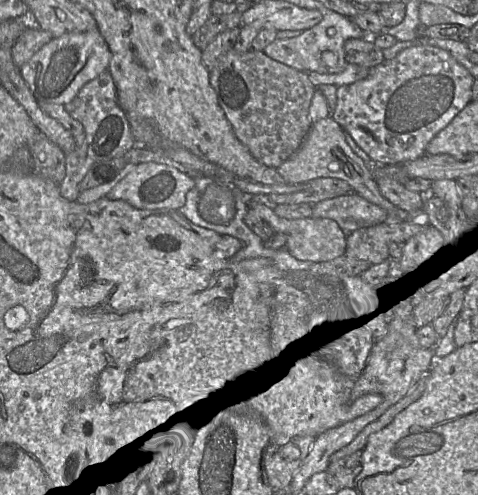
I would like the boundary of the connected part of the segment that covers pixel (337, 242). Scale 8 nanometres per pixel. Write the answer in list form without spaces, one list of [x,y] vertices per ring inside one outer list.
[[[249,197],[249,208],[253,208],[257,215],[268,223],[275,232],[287,237],[286,249],[296,259],[312,263],[333,260],[345,253],[347,236],[336,221],[329,218],[286,219],[278,217],[270,204]]]

